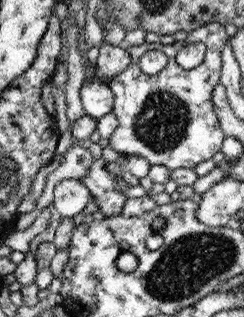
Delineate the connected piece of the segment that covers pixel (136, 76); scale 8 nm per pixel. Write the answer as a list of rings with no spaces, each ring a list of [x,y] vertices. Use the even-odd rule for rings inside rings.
[[[213,21],[190,31],[184,40],[172,44],[143,41],[131,47],[124,43],[123,49],[129,54],[130,62],[108,84],[113,94],[112,112],[118,121],[108,138],[111,149],[119,155],[137,155],[150,165],[163,165],[170,171],[193,169],[197,163],[219,152],[224,135],[214,112],[211,92],[219,84],[221,50],[228,38],[223,25]],[[191,42],[204,42],[204,56],[197,66],[186,70],[176,63],[174,57],[181,47]],[[153,50],[163,53],[167,63],[161,71],[147,75],[139,69],[137,60],[146,51]]]

